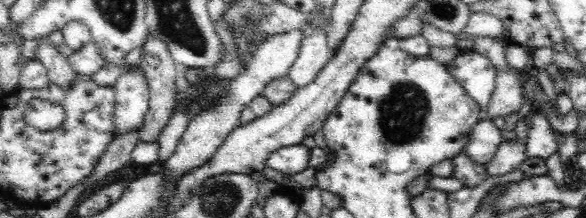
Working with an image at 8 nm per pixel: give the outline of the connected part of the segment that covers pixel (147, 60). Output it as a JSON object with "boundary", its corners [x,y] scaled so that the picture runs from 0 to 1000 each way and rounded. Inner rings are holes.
{"boundary":[[[247,183],[241,252],[241,303],[247,307],[247,353],[253,372],[256,450],[253,463],[253,505],[246,528],[246,569],[239,601],[239,647],[261,656],[270,647],[271,615],[278,601],[282,573],[295,518],[295,491],[300,491],[300,399],[302,307],[288,248],[288,229],[282,220],[282,202],[265,183]]]}

